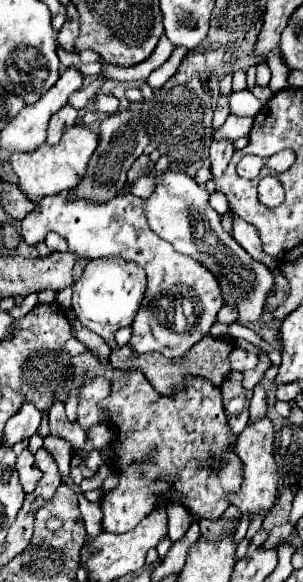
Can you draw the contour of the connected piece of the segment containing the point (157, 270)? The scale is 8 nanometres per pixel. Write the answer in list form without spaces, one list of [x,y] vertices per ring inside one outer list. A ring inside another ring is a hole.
[[[61,194],[45,196],[37,210],[33,210],[21,222],[21,236],[33,246],[53,230],[67,240],[69,252],[79,258],[92,260],[99,256],[121,256],[125,260],[137,262],[147,272],[147,292],[145,302],[141,302],[141,310],[133,320],[133,336],[129,346],[139,354],[155,350],[165,358],[179,358],[209,334],[209,328],[217,322],[217,312],[223,306],[223,296],[217,276],[213,276],[197,260],[177,254],[169,242],[163,242],[149,230],[143,214],[143,202],[145,200],[135,196],[115,196],[107,204],[93,204],[87,200],[65,202]],[[177,300],[181,302],[183,314],[187,318],[185,330],[177,330],[175,326]]]

